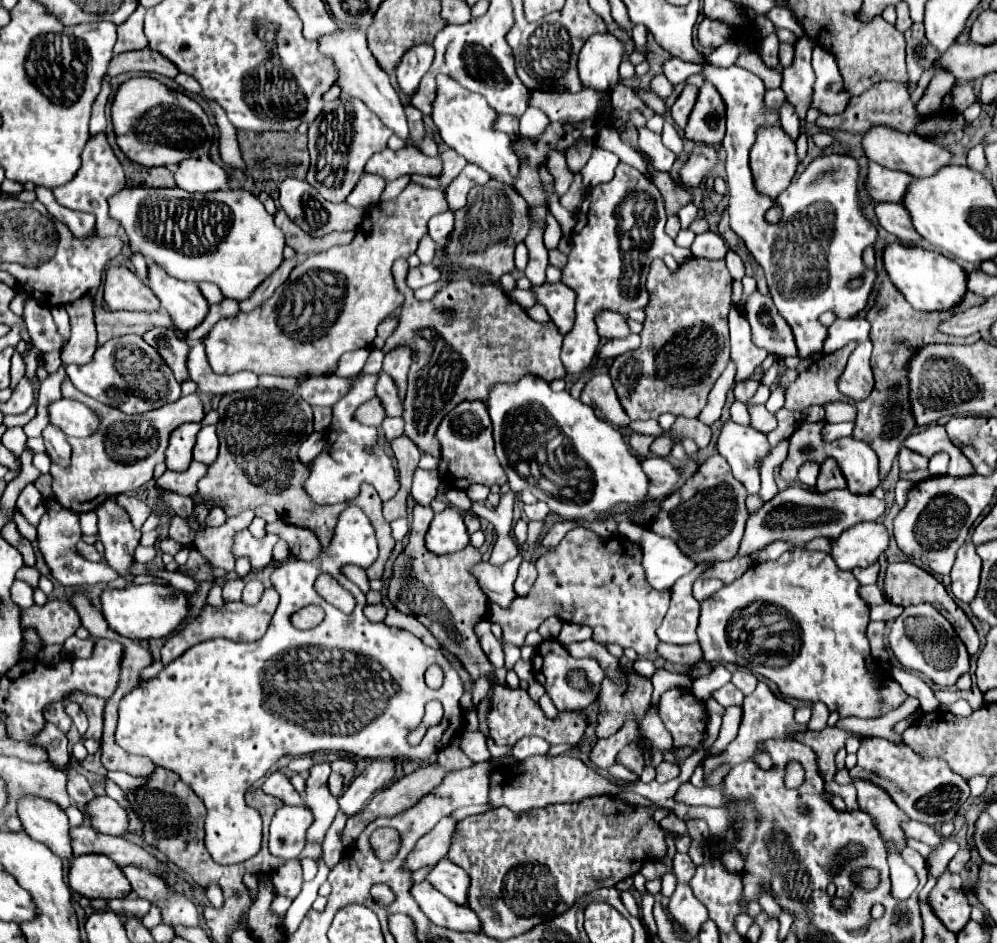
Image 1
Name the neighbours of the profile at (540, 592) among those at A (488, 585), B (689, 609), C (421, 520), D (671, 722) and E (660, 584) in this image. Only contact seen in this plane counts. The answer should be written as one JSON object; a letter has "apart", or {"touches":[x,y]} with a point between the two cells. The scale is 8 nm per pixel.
{"A":{"touches":[502,606]},"B":{"touches":[663,617]},"C":{"touches":[488,608]},"D":"apart","E":{"touches":[641,563]}}

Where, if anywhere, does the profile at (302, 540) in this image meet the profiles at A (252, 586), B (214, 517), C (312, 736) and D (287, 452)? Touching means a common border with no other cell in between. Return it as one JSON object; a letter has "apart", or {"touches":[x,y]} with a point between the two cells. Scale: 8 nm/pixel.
{"A":"apart","B":"apart","C":{"touches":[306,560]},"D":{"touches":[303,528]}}

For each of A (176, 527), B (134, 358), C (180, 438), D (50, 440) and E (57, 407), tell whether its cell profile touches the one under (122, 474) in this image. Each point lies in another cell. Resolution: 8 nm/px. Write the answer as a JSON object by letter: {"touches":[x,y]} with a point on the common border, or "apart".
{"A":"apart","B":{"touches":[115,406]},"C":{"touches":[171,433]},"D":{"touches":[70,457]},"E":{"touches":[90,409]}}

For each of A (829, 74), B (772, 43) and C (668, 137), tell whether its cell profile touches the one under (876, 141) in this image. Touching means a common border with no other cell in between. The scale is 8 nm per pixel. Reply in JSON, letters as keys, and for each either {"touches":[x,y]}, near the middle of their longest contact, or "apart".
{"A":"apart","B":"apart","C":"apart"}

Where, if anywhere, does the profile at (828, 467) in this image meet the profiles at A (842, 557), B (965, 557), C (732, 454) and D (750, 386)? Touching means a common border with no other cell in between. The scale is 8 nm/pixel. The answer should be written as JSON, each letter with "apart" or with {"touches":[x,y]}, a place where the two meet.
{"A":"apart","B":"apart","C":"apart","D":"apart"}

